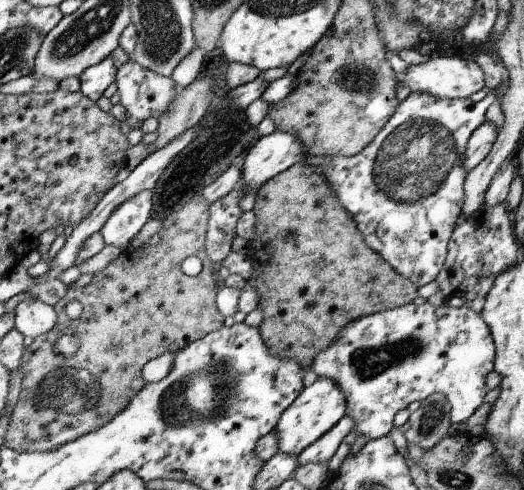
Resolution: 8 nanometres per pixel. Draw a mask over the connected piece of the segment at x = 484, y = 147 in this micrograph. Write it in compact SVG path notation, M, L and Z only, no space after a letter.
M484 121L471 135L467 142L465 157L462 162L464 170L469 173L475 166L478 166L490 150L497 137L494 124Z

